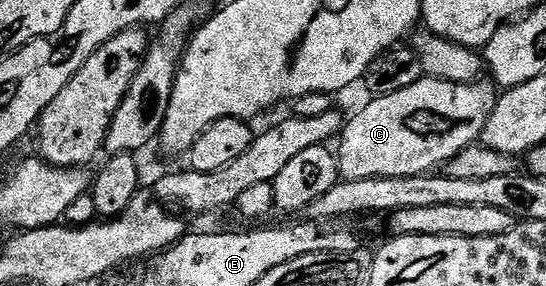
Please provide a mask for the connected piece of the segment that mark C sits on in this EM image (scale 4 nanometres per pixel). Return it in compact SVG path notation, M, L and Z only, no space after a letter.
M425 78L414 82L414 86L406 86L406 90L398 90L398 94L378 96L369 99L368 105L345 123L343 132L338 137L340 152L338 163L340 175L345 180L358 178L402 178L403 176L422 176L432 174L439 166L447 165L466 146L477 143L494 110L498 92L491 83L473 82L471 84L455 84L445 80Z

